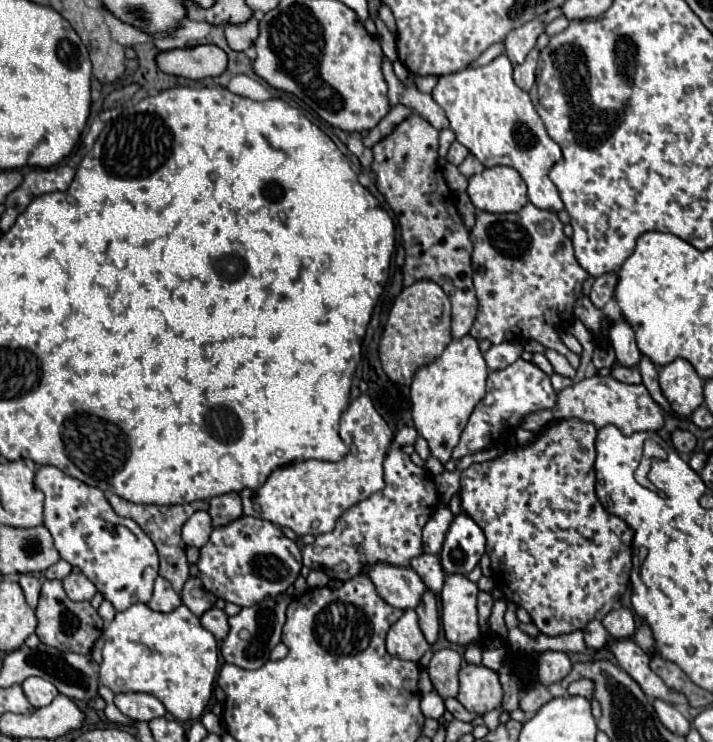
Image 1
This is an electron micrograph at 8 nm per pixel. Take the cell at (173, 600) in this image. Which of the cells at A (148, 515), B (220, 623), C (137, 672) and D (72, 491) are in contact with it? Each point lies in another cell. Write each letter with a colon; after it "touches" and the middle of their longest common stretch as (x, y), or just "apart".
A: touches (170, 584)
B: apart
C: touches (162, 611)
D: touches (152, 589)

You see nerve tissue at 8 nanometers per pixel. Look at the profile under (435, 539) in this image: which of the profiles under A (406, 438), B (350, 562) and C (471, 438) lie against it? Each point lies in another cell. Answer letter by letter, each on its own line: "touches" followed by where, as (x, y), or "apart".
A: apart
B: touches (422, 529)
C: apart

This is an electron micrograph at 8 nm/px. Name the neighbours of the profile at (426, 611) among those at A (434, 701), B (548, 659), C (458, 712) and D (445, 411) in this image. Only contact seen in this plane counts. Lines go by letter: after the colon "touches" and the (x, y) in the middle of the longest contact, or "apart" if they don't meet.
A: apart
B: apart
C: apart
D: apart

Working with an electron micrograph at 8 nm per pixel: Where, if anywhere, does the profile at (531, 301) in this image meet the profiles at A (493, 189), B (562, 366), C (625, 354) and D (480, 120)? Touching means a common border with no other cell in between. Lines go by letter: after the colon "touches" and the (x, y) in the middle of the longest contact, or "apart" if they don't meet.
A: touches (505, 212)
B: touches (564, 356)
C: apart
D: touches (542, 208)

